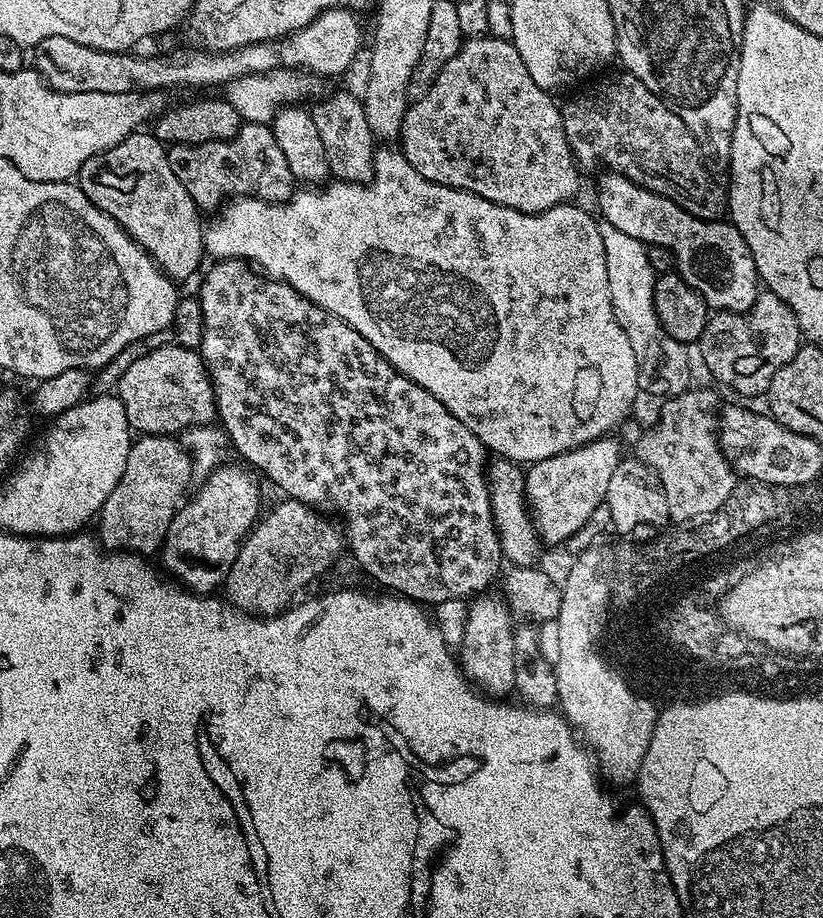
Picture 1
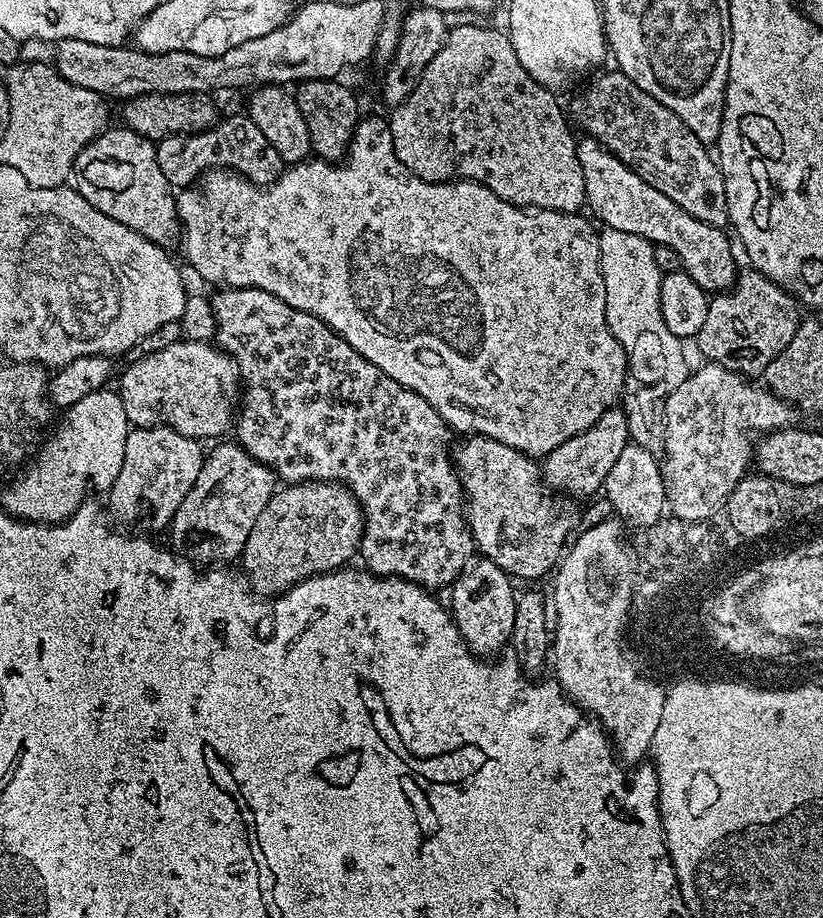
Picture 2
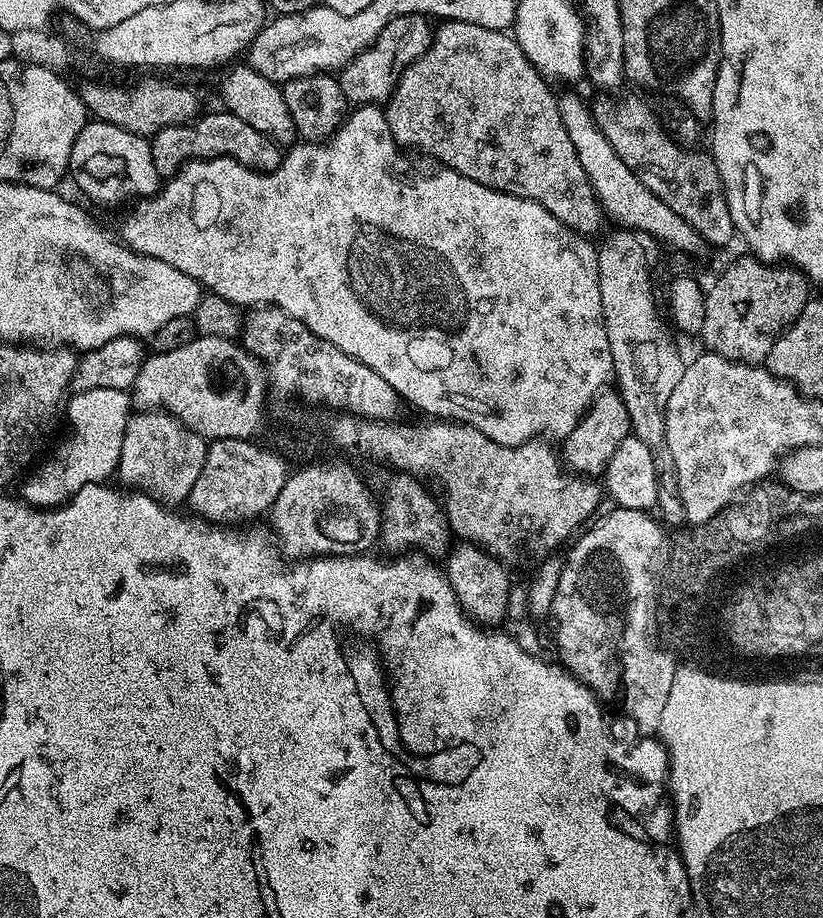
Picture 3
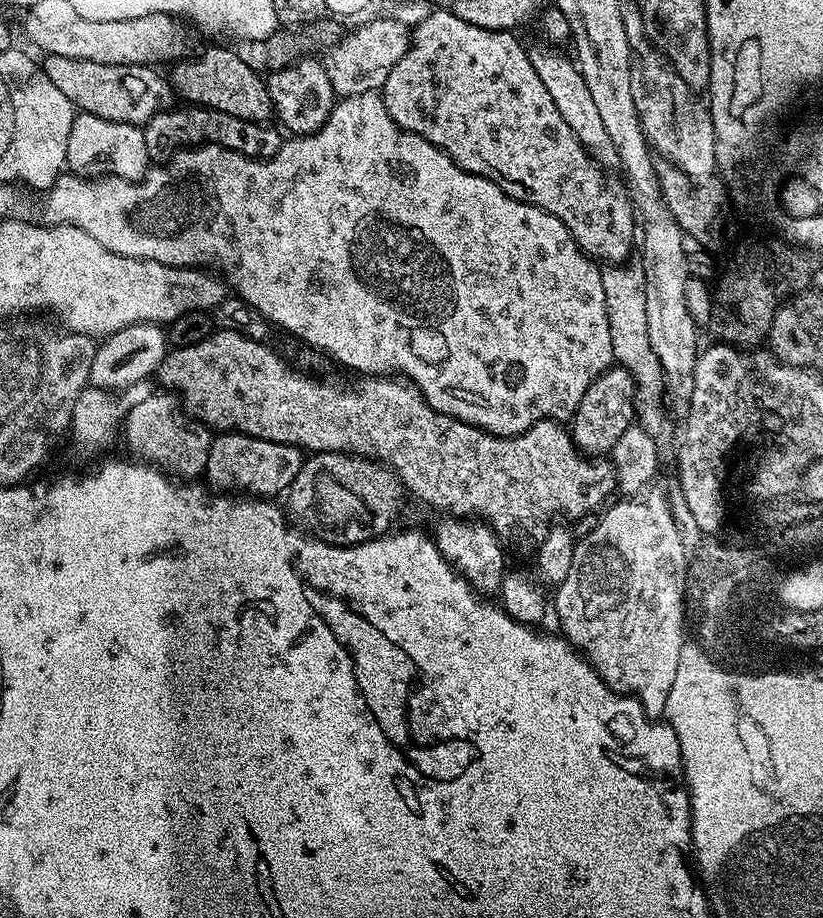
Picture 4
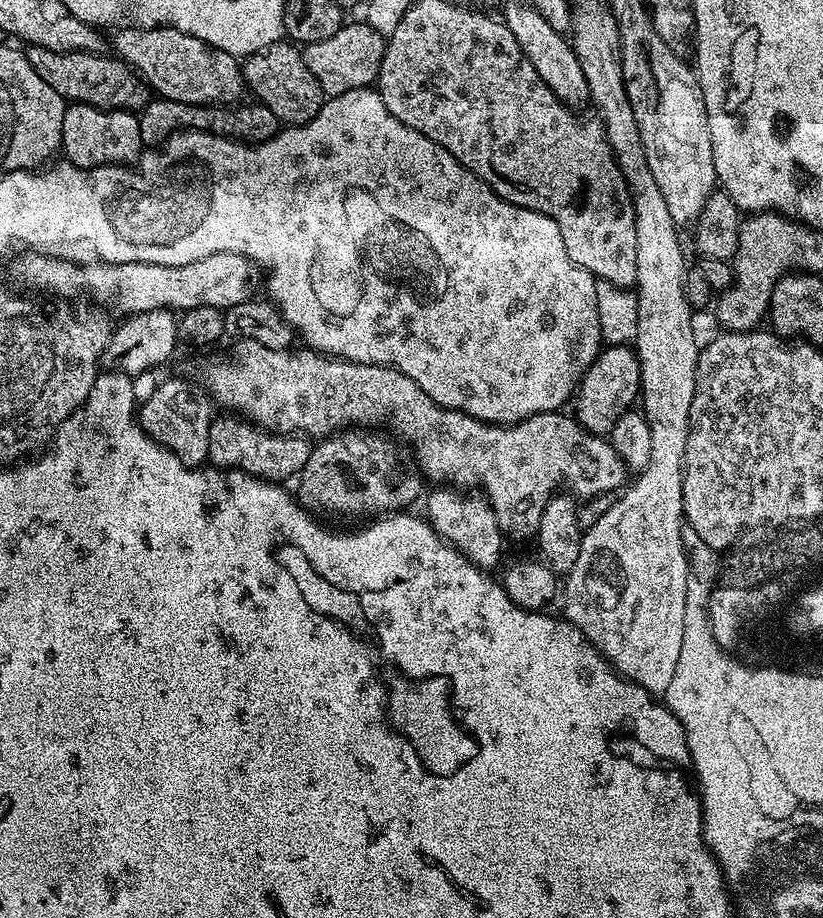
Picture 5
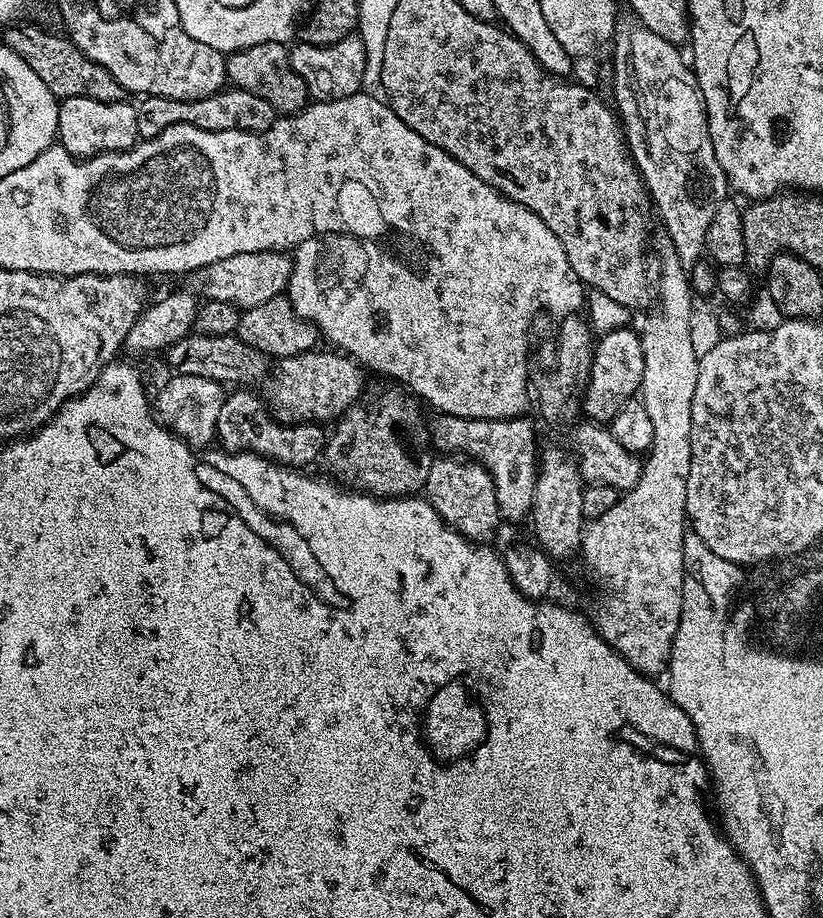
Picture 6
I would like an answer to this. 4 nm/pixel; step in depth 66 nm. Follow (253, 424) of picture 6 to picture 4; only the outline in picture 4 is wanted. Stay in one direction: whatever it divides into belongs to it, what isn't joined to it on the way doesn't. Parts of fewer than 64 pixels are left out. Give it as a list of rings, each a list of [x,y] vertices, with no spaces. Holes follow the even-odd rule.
[[[222,432],[213,435],[203,475],[213,489],[224,494],[276,498],[279,492],[281,495],[292,485],[294,478],[298,478],[298,470],[302,470],[305,459],[305,453],[292,444],[270,442],[241,432]]]

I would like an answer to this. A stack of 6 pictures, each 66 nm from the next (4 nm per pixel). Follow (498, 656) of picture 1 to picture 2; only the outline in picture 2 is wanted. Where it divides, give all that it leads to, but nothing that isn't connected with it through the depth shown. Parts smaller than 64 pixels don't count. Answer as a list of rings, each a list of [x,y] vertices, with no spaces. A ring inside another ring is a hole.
[[[476,558],[450,586],[452,620],[458,626],[466,646],[475,656],[492,658],[509,647],[518,595],[517,589],[512,589],[512,584],[514,585],[513,577],[494,566],[494,562]]]

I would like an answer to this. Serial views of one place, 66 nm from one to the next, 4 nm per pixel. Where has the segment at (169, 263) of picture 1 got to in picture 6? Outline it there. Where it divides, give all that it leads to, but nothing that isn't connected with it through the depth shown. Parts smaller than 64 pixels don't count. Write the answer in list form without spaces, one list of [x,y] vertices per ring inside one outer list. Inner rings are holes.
[[[66,98],[59,101],[58,137],[59,147],[71,156],[87,158],[103,152],[124,152],[138,142],[138,118],[136,104],[124,100],[118,102],[98,102],[94,98]]]

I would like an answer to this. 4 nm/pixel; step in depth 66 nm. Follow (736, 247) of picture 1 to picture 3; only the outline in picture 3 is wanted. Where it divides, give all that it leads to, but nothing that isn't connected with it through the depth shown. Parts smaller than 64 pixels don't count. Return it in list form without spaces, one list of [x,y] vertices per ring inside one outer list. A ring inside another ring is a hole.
[[[576,92],[559,93],[556,96],[558,114],[562,114],[562,126],[566,126],[566,134],[570,134],[570,142],[574,146],[574,154],[578,154],[578,162],[582,162],[582,170],[586,170],[586,178],[594,190],[597,202],[609,217],[617,220],[617,225],[628,230],[635,230],[645,237],[653,236],[656,240],[669,240],[671,247],[677,252],[687,252],[697,254],[706,248],[706,241],[700,237],[698,230],[690,226],[662,198],[658,198],[654,193],[641,182],[618,158],[614,146],[602,134],[602,130],[596,125],[596,119],[592,117],[592,109],[589,101],[583,100]]]

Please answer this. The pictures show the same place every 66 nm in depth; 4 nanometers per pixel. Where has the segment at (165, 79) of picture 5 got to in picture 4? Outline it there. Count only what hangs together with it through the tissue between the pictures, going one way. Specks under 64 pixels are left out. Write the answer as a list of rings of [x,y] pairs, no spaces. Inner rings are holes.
[[[208,48],[193,60],[181,58],[171,65],[172,87],[189,105],[222,110],[234,118],[246,118],[259,124],[274,116],[272,99],[263,75],[259,76],[242,57],[228,48]],[[184,95],[184,96],[183,96]]]

